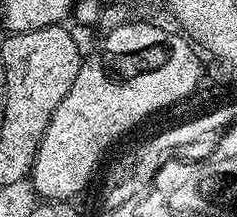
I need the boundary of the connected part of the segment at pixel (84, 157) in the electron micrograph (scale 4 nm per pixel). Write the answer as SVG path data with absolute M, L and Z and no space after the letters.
M129 20L125 28L115 27L114 32L109 35L109 41L101 44L101 52L90 55L80 65L77 80L73 80L75 90L69 88L65 100L57 104L57 112L53 112L49 128L45 128L45 136L41 140L31 169L29 182L30 185L35 185L40 199L74 199L74 194L81 193L90 184L103 153L116 141L115 146L123 138L122 134L126 135L130 131L130 122L135 122L139 114L147 114L147 110L155 110L157 106L172 102L175 94L182 92L183 87L195 81L198 77L195 58L189 57L181 34L172 30L154 26L151 22Z

